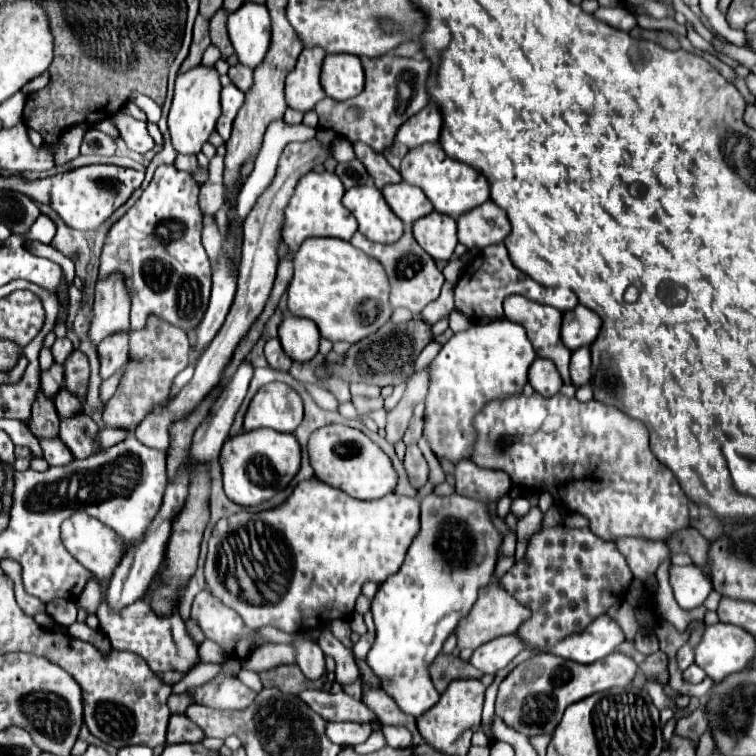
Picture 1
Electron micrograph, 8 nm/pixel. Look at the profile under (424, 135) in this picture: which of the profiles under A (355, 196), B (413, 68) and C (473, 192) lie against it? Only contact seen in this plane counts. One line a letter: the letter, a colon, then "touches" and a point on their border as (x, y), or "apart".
A: apart
B: touches (408, 119)
C: touches (423, 144)

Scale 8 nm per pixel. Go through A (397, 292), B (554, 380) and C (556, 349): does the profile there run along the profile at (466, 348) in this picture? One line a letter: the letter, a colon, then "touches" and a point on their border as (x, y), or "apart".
A: apart
B: touches (528, 369)
C: touches (525, 331)

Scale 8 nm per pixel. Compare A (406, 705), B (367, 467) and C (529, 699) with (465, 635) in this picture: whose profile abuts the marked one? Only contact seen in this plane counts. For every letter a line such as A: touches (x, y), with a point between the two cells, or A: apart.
A: touches (472, 605)
B: apart
C: apart

